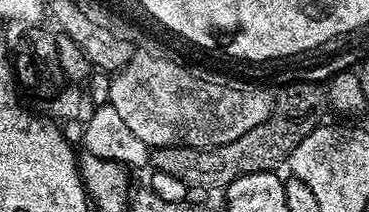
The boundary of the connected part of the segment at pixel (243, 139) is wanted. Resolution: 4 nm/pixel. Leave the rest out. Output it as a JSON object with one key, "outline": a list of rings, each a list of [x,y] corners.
{"outline":[[[294,82],[286,90],[286,103],[275,105],[264,124],[256,124],[252,132],[244,132],[232,144],[213,146],[207,150],[197,150],[191,146],[155,146],[151,149],[149,165],[154,170],[166,172],[182,180],[187,191],[225,191],[232,180],[248,176],[252,172],[277,171],[278,165],[285,163],[298,144],[310,132],[323,125],[322,118],[328,111],[327,87],[314,82]]]}

